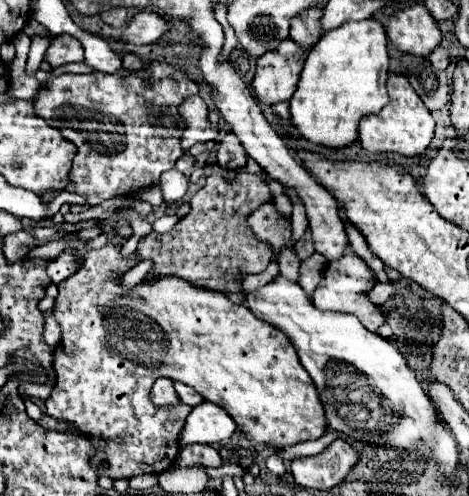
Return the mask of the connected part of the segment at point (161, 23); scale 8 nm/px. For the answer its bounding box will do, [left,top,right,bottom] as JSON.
[122,10,170,44]

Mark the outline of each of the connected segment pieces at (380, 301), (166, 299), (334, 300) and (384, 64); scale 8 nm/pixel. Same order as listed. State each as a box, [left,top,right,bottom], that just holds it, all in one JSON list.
[[368,282,392,305],[46,232,326,478],[312,248,386,332],[290,18,388,148]]

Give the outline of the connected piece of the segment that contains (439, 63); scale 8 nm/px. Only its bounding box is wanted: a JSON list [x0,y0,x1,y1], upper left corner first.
[428,46,450,70]

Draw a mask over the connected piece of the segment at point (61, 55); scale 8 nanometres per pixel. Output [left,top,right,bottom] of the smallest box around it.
[44,34,84,70]

